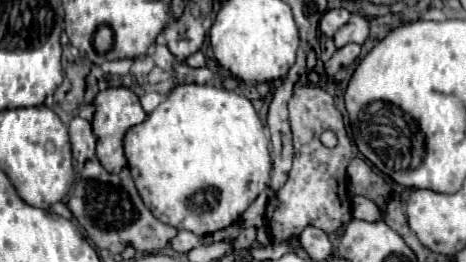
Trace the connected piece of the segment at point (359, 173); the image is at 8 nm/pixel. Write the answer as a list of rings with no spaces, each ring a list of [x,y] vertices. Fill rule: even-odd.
[[[351,158],[347,166],[347,180],[349,180],[349,188],[353,194],[365,196],[373,200],[379,208],[385,208],[387,198],[391,194],[391,186],[363,158]]]

